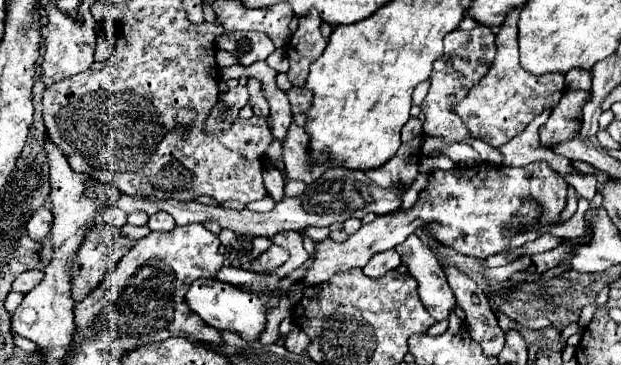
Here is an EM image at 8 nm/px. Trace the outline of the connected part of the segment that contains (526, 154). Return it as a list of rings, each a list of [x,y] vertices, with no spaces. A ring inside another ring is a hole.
[[[530,124],[524,132],[520,132],[508,144],[502,144],[498,150],[502,154],[504,166],[524,166],[524,164],[530,164],[536,160],[546,160],[552,168],[556,168],[556,172],[560,176],[576,172],[570,166],[568,158],[554,154],[550,148],[542,148],[542,144],[538,140],[538,126],[534,126],[534,124]]]

